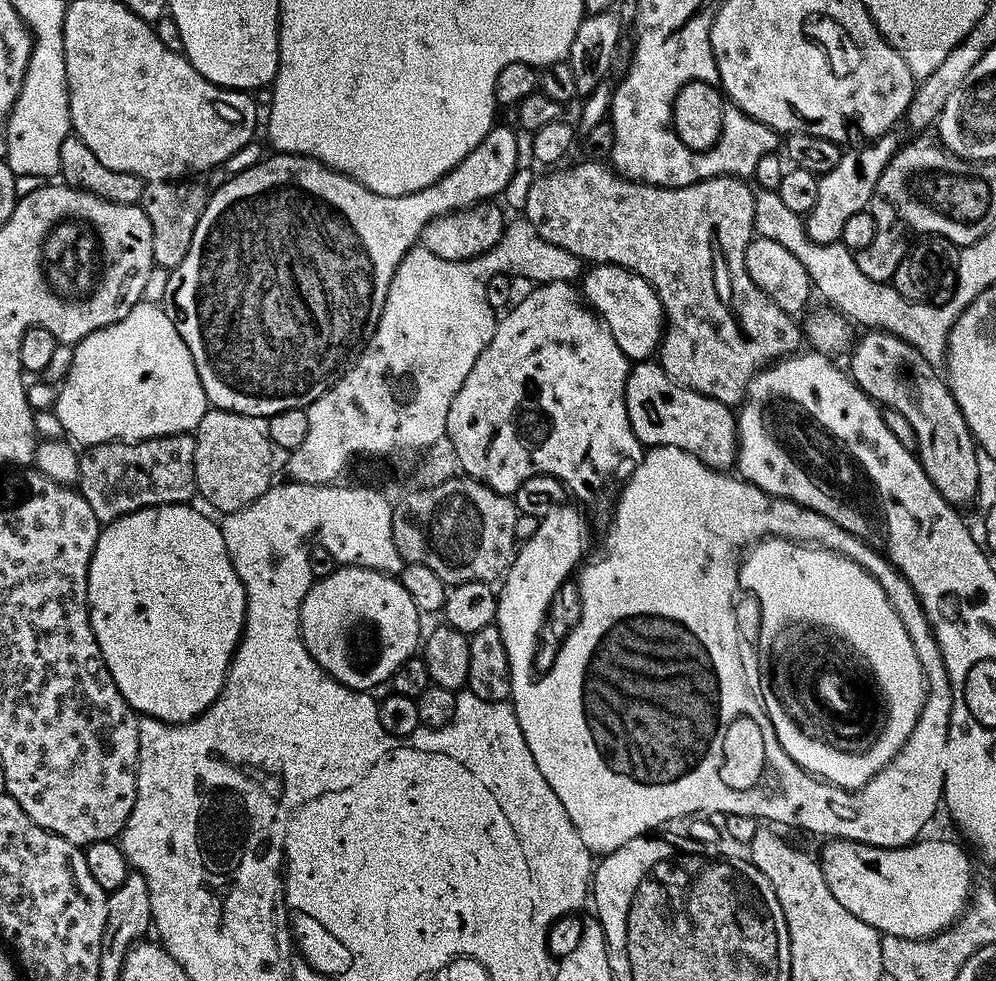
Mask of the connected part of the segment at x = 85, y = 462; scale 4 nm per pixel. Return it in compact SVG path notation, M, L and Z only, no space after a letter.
M179 432L178 434L170 434L169 436L155 436L149 440L107 440L101 444L89 444L79 453L80 458L80 478L78 481L78 491L82 494L82 498L86 498L86 502L90 506L90 510L94 510L94 518L98 518L101 525L114 522L118 518L122 518L131 512L137 512L143 508L157 508L163 504L186 504L197 495L197 486L195 478L195 435L187 432Z

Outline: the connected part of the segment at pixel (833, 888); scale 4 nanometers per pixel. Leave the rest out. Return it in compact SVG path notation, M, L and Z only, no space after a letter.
M835 838L829 839L825 844L828 845L821 852L818 852L818 859L822 874L826 878L826 886L830 886L830 894L834 894L834 898L838 898L838 902L842 902L851 914L854 914L857 918L862 918L862 922L866 922L878 933L904 938L929 938L950 927L963 915L967 907L971 897L974 870L971 870L965 852L958 845L948 840L927 840L927 838L924 838L909 844L907 848L875 848L869 844L859 844L853 840L837 840Z

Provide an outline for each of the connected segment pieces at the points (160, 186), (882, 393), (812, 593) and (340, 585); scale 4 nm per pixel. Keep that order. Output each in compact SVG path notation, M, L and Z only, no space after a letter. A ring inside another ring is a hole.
M147 181L145 183L139 205L150 222L152 262L157 269L177 268L182 258L186 258L186 250L190 250L194 230L198 230L198 218L202 218L202 210L206 210L210 195L208 190L194 181Z
M868 330L863 335L850 348L852 379L877 405L893 408L910 426L916 435L914 448L920 465L926 470L926 478L934 482L938 494L951 504L971 505L978 490L978 445L958 402L952 397L947 379L941 373L939 376L937 365L922 358L910 342L889 332Z
M765 537L751 545L737 567L737 583L743 591L748 590L758 599L758 642L761 647L774 645L790 624L813 625L820 628L820 636L824 636L824 640L832 640L832 636L840 640L840 636L844 635L846 642L858 649L856 664L864 668L865 662L868 662L871 668L868 676L880 676L881 684L876 684L872 692L868 692L868 688L860 688L860 692L864 692L864 696L860 696L860 700L864 700L864 708L868 708L868 696L876 696L876 692L881 690L884 692L888 718L880 735L876 728L824 728L824 720L816 720L816 708L824 708L824 700L816 704L816 692L804 692L804 704L800 704L800 696L796 696L796 700L788 700L786 708L778 700L773 687L773 671L763 671L760 676L765 684L760 690L761 701L786 754L807 772L827 780L829 784L848 791L863 788L909 740L927 692L924 670L918 662L918 654L914 652L914 642L910 642L910 634L906 634L902 618L898 618L894 606L890 606L886 590L882 590L869 572L852 559L787 537ZM790 715L800 720L801 726L808 732L814 732L817 738L802 730ZM875 741L880 744L877 749L873 747Z
M337 566L329 577L316 580L300 607L300 633L306 650L347 688L376 690L417 655L422 644L422 613L415 608L395 575L379 568Z

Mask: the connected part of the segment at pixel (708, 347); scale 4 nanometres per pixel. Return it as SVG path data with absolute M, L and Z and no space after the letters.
M588 160L585 164L574 165L573 168L561 167L559 170L545 171L548 172L545 176L537 175L530 186L526 202L522 206L523 215L532 223L534 230L538 230L538 234L542 238L546 238L546 242L554 242L554 246L562 246L562 250L570 250L570 254L580 257L581 261L617 264L646 278L646 282L650 282L650 286L654 286L664 311L664 337L660 339L658 349L658 363L664 373L683 388L689 388L698 394L709 396L729 406L739 405L744 399L748 383L755 378L761 368L783 357L793 355L802 344L802 328L799 323L796 325L797 317L791 312L782 310L782 306L778 306L767 294L758 290L758 286L754 286L754 278L750 278L750 274L746 270L746 246L754 239L756 231L754 198L757 193L751 187L748 189L744 185L747 183L738 176L715 176L709 180L699 180L697 184L687 184L681 188L663 188L657 184L628 180L615 168L607 163L604 164L599 164L596 160Z

